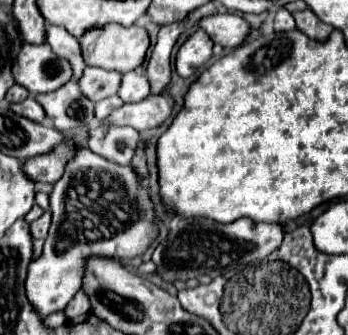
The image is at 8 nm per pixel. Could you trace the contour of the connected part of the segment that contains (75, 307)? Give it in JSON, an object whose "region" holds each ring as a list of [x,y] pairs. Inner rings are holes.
{"region":[[[79,289],[77,295],[67,303],[65,313],[67,313],[67,319],[73,319],[73,317],[79,317],[79,315],[83,315],[83,313],[89,313],[89,309],[91,309],[89,295],[85,295],[85,291]]]}

